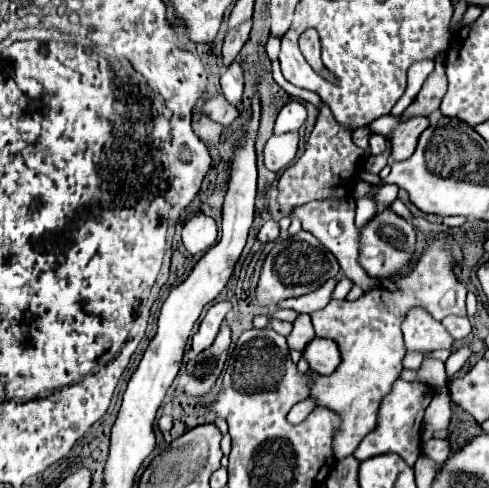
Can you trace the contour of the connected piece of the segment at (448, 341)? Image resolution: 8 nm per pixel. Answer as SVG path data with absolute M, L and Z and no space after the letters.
M411 310L411 314L403 322L403 338L407 352L429 354L439 348L451 348L453 338L443 330L441 322L433 320L425 310Z

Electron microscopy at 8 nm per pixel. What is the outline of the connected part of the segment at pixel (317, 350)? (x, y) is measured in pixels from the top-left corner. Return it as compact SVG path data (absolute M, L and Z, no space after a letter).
M313 338L305 348L305 358L311 370L319 374L333 374L341 364L339 346L329 338Z

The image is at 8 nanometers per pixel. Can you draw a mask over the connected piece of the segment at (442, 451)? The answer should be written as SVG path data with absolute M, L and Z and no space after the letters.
M435 438L423 442L421 450L423 450L423 456L431 458L433 462L443 462L449 456L449 452L451 452L447 440L435 440Z

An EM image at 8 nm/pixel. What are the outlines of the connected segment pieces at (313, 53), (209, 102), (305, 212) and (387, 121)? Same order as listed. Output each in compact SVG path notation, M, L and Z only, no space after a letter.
M309 28L309 30L305 30L305 32L301 34L301 38L299 38L299 48L301 48L303 56L315 66L317 72L321 72L325 78L333 80L333 76L321 66L321 52L319 52L319 46L321 46L321 42L319 34L315 29Z
M213 94L209 96L205 102L203 102L203 108L201 108L203 114L207 114L211 120L223 124L223 126L229 126L235 118L237 118L237 108L231 106L223 94Z
M343 198L343 202L307 202L305 206L297 206L289 212L291 218L297 218L303 222L303 230L309 230L311 234L315 234L315 238L319 238L319 242L331 252L335 254L335 258L339 260L341 272L353 280L353 284L357 284L359 288L363 288L363 292L369 292L373 288L379 286L379 280L373 280L367 276L367 272L361 268L359 264L359 228L355 226L353 218L355 218L355 200L351 198Z
M387 114L373 121L369 128L372 133L389 136L391 148L393 148L391 156L395 160L405 160L415 152L417 140L427 126L429 126L429 120L425 116L411 116L403 120L401 116Z

